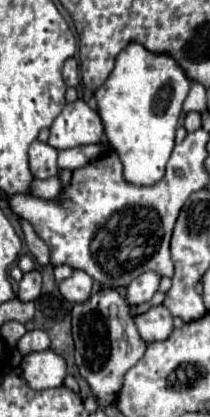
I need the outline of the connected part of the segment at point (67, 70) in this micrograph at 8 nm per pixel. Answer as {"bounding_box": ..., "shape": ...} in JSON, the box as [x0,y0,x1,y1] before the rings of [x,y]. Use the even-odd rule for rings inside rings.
{"bounding_box":[63,58,79,86],"shape":[[[69,58],[69,60],[65,62],[63,80],[65,80],[67,86],[77,86],[77,84],[79,84],[79,66],[77,66],[75,58]]]}

